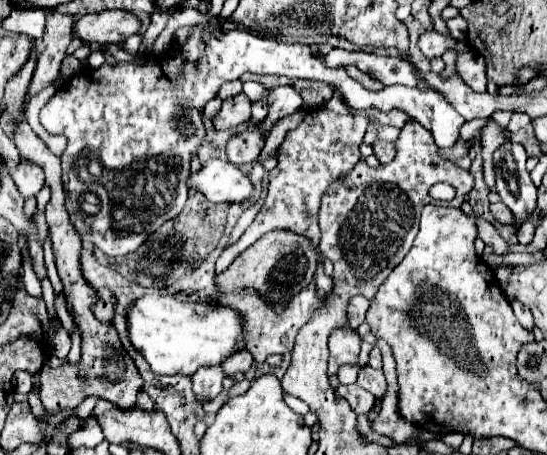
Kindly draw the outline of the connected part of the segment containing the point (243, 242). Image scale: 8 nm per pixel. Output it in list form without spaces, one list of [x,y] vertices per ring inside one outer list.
[[[335,93],[329,103],[325,103],[325,105],[321,105],[321,107],[317,107],[317,109],[305,113],[305,117],[303,117],[303,121],[299,123],[299,127],[287,131],[285,141],[281,143],[279,163],[277,163],[277,167],[275,167],[273,171],[269,171],[269,179],[271,179],[271,181],[269,181],[269,195],[267,195],[265,207],[259,211],[259,215],[257,215],[255,221],[247,227],[247,231],[241,235],[241,239],[239,239],[235,245],[227,247],[227,249],[219,255],[217,265],[215,265],[215,275],[219,275],[221,271],[225,271],[225,269],[229,267],[229,263],[231,263],[239,253],[243,253],[247,247],[251,247],[251,245],[253,245],[261,235],[265,235],[267,231],[273,231],[273,229],[287,229],[287,231],[293,231],[293,233],[299,233],[299,235],[307,237],[307,239],[315,245],[315,251],[317,251],[315,283],[317,283],[319,289],[323,289],[323,291],[329,295],[329,293],[331,293],[331,287],[333,287],[333,281],[331,281],[329,275],[325,275],[325,271],[323,271],[323,255],[321,255],[319,249],[317,249],[317,243],[319,243],[319,237],[321,237],[319,225],[317,225],[319,201],[321,201],[321,195],[327,191],[327,187],[329,187],[331,183],[335,183],[341,175],[345,175],[345,173],[351,169],[351,165],[355,165],[355,163],[359,161],[359,157],[361,157],[361,155],[359,155],[359,145],[361,145],[363,135],[365,135],[365,129],[367,129],[367,125],[369,125],[371,121],[379,121],[381,125],[393,125],[393,127],[401,129],[407,121],[413,121],[413,117],[407,117],[407,113],[397,111],[397,109],[395,109],[395,111],[389,111],[389,113],[383,113],[383,111],[377,111],[377,109],[351,111],[351,109],[347,109],[347,105],[343,103],[343,99],[341,99],[339,93]]]

